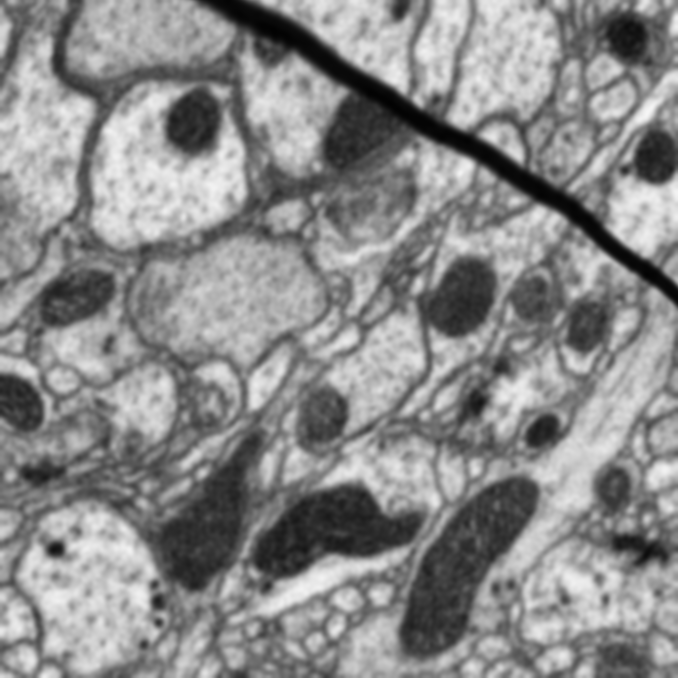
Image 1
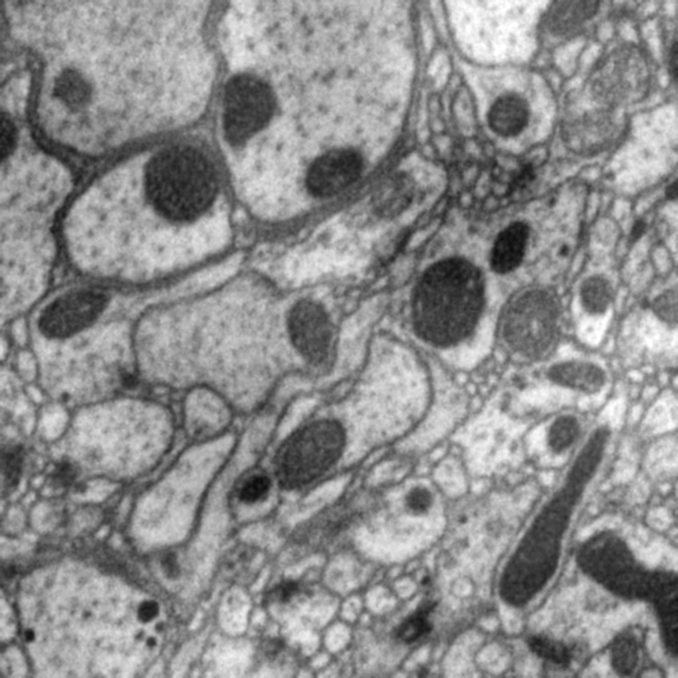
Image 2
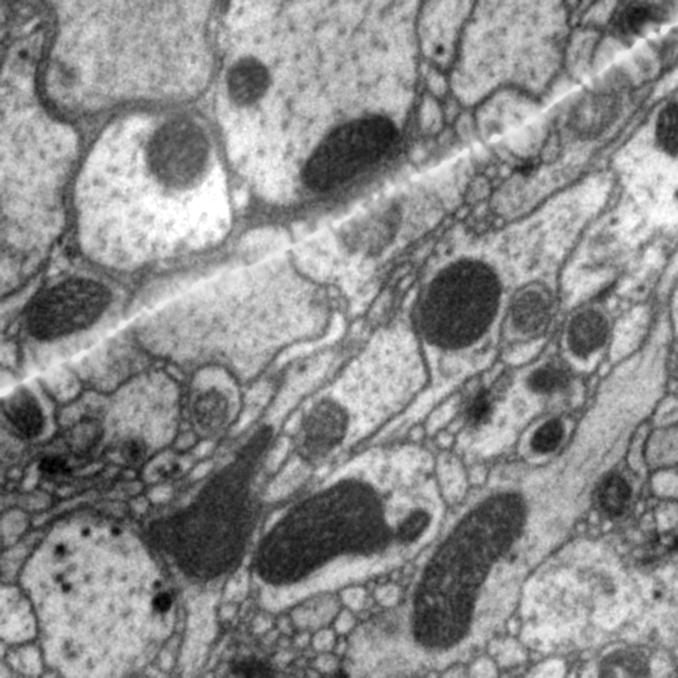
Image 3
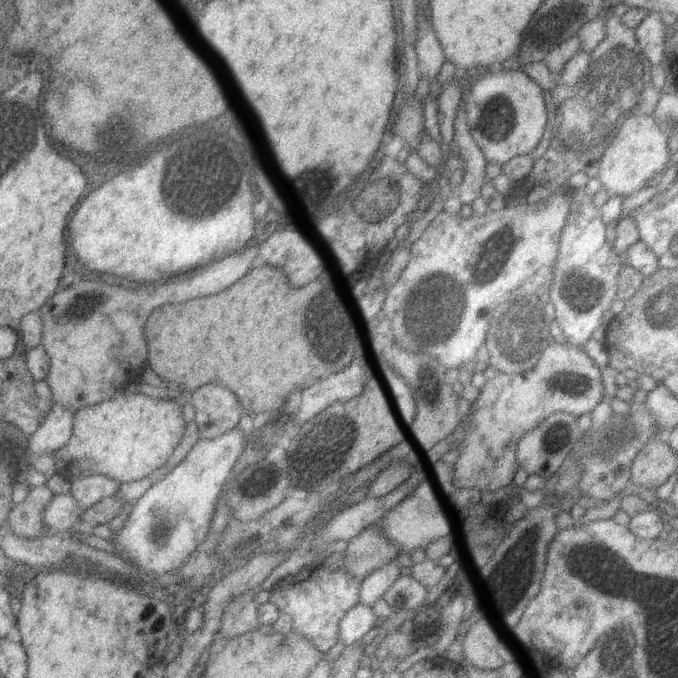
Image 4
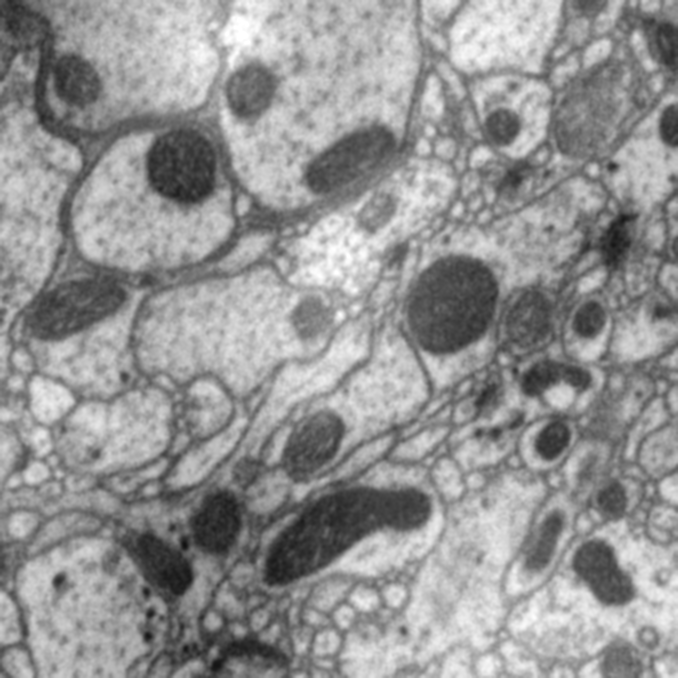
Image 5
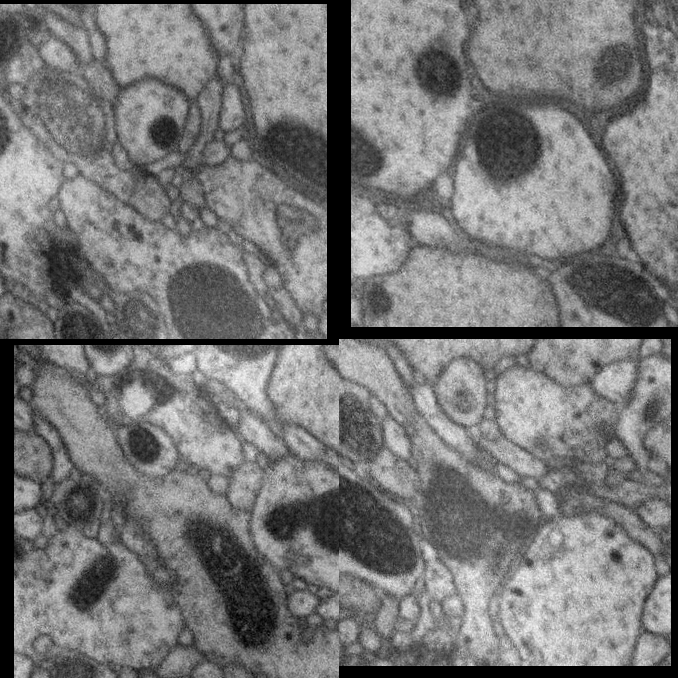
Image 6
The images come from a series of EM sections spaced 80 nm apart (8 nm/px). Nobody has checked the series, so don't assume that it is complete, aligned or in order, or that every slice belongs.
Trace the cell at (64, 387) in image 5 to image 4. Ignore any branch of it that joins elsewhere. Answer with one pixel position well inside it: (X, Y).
(56, 432)

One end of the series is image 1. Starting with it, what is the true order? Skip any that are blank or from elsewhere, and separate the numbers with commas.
1, 3, 6, 5, 2, 4

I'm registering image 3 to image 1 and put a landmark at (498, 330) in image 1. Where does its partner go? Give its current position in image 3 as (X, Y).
(496, 341)

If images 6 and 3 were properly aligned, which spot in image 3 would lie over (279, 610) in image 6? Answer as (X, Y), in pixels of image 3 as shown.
(418, 601)

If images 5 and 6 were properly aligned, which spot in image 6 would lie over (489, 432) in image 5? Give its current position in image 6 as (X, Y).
(202, 438)

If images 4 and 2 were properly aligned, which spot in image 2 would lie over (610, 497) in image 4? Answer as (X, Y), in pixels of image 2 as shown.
(621, 491)

